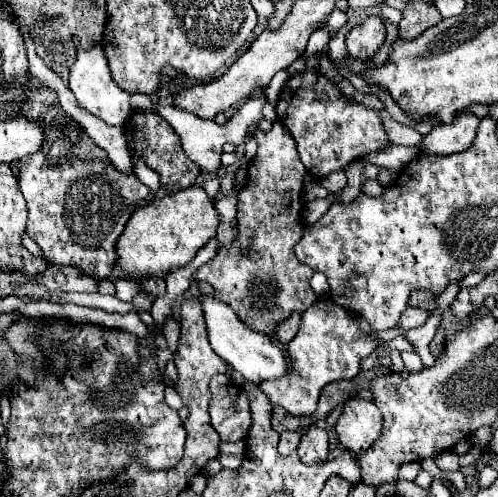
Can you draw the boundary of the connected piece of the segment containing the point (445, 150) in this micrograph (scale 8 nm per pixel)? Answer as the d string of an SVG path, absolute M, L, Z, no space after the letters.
M463 113L451 125L437 125L431 129L431 133L425 135L421 149L431 155L461 153L467 147L471 147L477 127L479 127L479 121L481 119L477 115Z

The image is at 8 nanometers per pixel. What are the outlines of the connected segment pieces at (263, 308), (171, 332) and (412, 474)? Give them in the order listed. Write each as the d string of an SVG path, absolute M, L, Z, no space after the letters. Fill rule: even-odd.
M273 121L271 131L265 133L257 129L253 137L259 147L255 159L249 163L249 181L237 201L239 237L229 249L219 249L215 259L201 265L197 279L211 283L215 297L227 303L245 325L259 333L271 333L279 321L285 321L295 309L303 313L317 301L309 287L313 269L299 263L293 251L303 235L301 189L307 169L299 159L295 139L283 123ZM241 245L251 247L251 253L243 255Z
M173 316L167 318L162 326L162 335L167 341L168 348L172 349L175 353L179 345L181 325Z
M419 461L407 463L407 465L403 465L401 471L399 471L399 479L409 479L409 481L413 481L419 471L421 471L421 463L419 463Z

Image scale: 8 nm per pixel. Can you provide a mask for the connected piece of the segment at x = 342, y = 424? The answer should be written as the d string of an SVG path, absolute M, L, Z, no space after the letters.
M349 399L335 431L339 435L339 443L347 451L359 455L361 451L371 449L371 445L379 439L383 431L383 415L373 401Z

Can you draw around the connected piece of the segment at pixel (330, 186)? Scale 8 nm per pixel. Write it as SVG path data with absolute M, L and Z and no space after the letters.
M335 171L335 173L327 175L327 177L323 177L319 183L321 183L329 193L337 193L337 191L341 191L341 189L347 185L347 175L345 175L343 171Z

